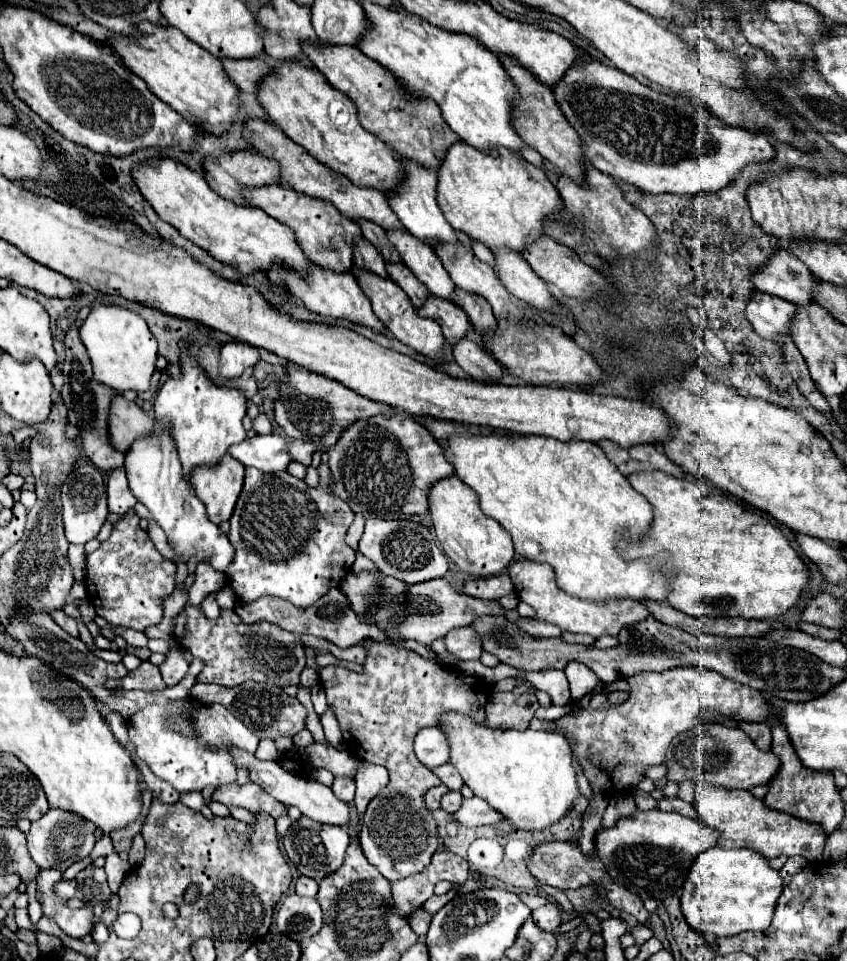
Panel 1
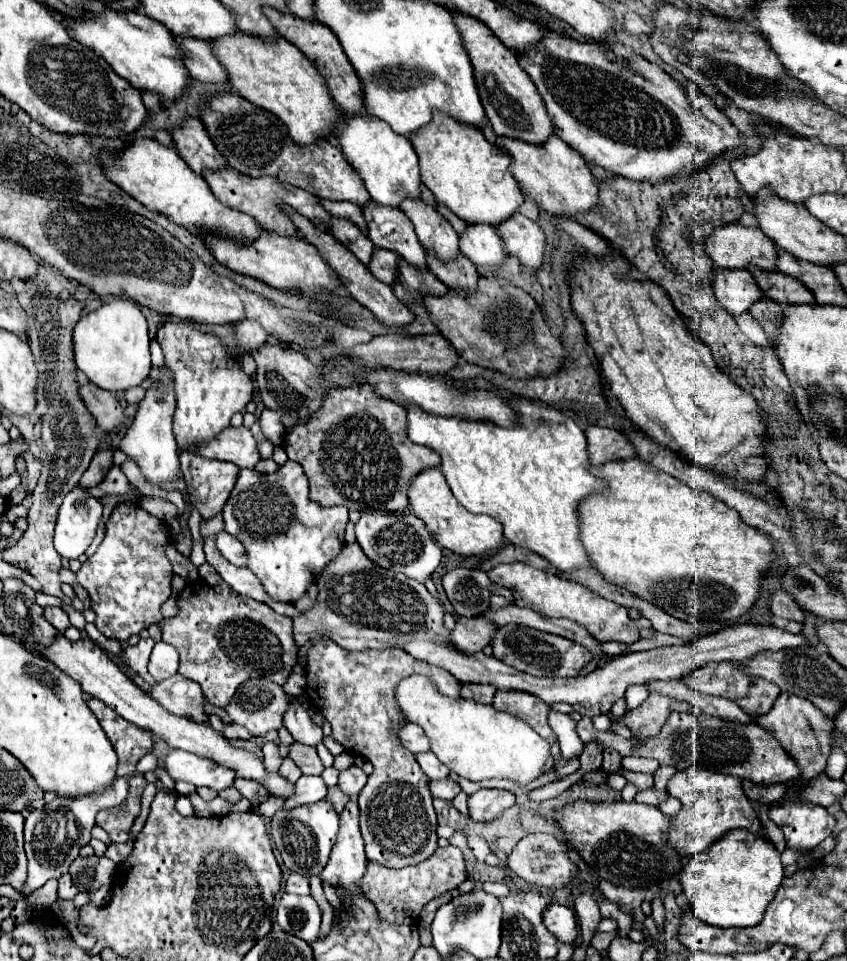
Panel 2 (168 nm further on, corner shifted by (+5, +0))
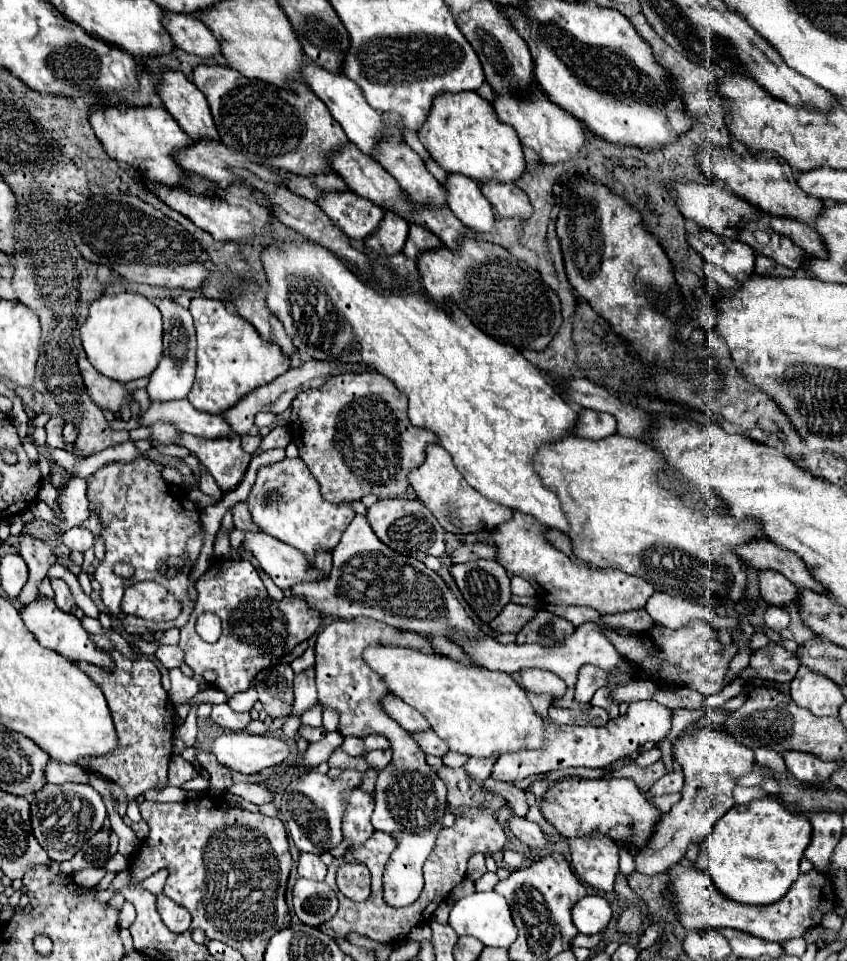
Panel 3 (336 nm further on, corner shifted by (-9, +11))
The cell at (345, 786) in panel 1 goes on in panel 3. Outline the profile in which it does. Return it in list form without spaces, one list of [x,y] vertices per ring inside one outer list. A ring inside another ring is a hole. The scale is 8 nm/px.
[[[372,750],[366,754],[366,762],[372,770],[382,770],[392,760],[392,750]]]

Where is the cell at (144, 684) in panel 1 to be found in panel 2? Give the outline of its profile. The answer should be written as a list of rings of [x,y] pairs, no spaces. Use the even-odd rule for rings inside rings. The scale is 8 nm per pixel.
[[[174,675],[152,687],[152,697],[174,715],[188,717],[194,723],[208,723],[208,715],[202,703],[202,689],[198,683]]]

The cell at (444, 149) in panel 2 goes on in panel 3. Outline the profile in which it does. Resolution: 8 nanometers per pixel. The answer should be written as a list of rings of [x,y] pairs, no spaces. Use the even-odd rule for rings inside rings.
[[[476,92],[442,94],[434,100],[426,124],[418,130],[418,138],[448,174],[464,174],[478,184],[516,182],[526,172],[526,160],[514,128],[502,124],[492,104]]]

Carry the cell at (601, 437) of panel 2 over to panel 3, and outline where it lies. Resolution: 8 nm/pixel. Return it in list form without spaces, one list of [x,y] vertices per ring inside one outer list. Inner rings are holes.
[[[580,410],[578,422],[580,424],[578,424],[576,432],[580,434],[580,438],[600,440],[600,438],[606,438],[610,434],[616,434],[616,420],[614,420],[614,416],[604,414],[604,412]]]

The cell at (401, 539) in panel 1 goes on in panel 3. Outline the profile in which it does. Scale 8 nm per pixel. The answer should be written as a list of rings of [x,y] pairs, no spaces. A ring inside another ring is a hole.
[[[378,500],[374,506],[368,508],[366,514],[372,530],[376,536],[392,550],[412,556],[416,560],[424,560],[426,556],[442,556],[446,550],[446,540],[444,540],[444,530],[438,524],[438,520],[432,516],[430,510],[426,510],[420,500]]]

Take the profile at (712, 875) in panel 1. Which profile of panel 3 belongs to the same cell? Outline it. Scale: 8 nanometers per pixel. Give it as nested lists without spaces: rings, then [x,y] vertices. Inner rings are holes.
[[[772,798],[738,804],[718,820],[714,832],[706,840],[710,852],[708,872],[716,888],[734,902],[750,906],[774,904],[798,878],[798,864],[806,844],[810,844],[810,834],[812,826],[804,816],[792,816]]]

